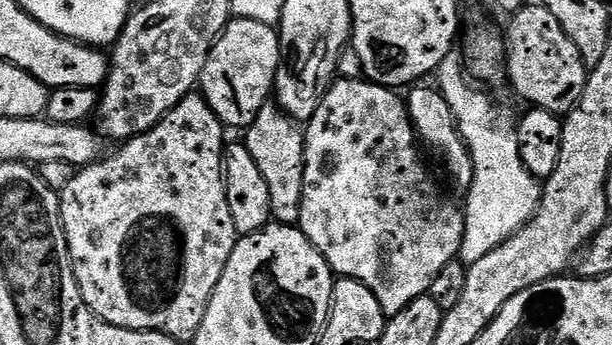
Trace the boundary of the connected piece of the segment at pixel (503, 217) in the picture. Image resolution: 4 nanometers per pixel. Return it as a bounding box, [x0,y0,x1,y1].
[437,54,541,265]

